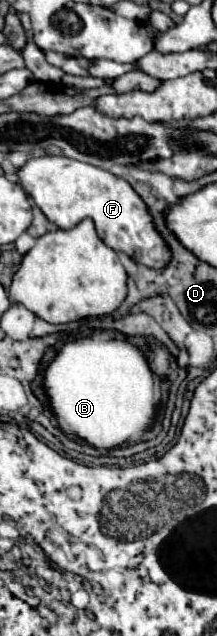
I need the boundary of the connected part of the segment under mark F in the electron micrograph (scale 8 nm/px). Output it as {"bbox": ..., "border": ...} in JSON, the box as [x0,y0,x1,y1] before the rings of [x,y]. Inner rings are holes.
{"bbox":[17,155,171,269],"border":[[[63,155],[33,157],[19,169],[17,175],[23,189],[57,227],[71,229],[83,219],[91,219],[101,241],[113,251],[125,253],[133,261],[151,269],[163,269],[171,263],[171,249],[157,231],[145,201],[125,179]]]}

